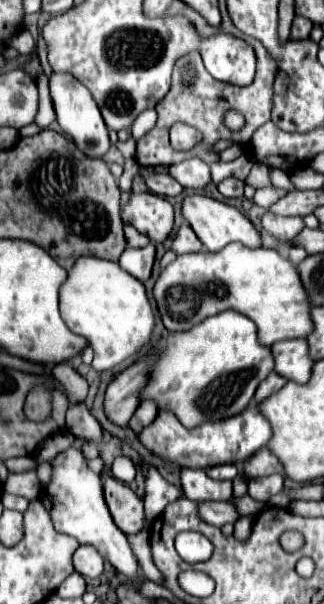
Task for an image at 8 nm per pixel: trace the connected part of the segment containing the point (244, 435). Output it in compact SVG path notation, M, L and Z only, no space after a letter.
M252 405L230 419L202 423L194 429L184 429L172 413L160 413L148 427L144 427L144 431L140 431L138 437L152 455L162 457L168 463L176 463L182 469L206 469L224 463L244 463L258 449L266 447L268 439L272 437L272 429L270 423L260 415L258 407Z

